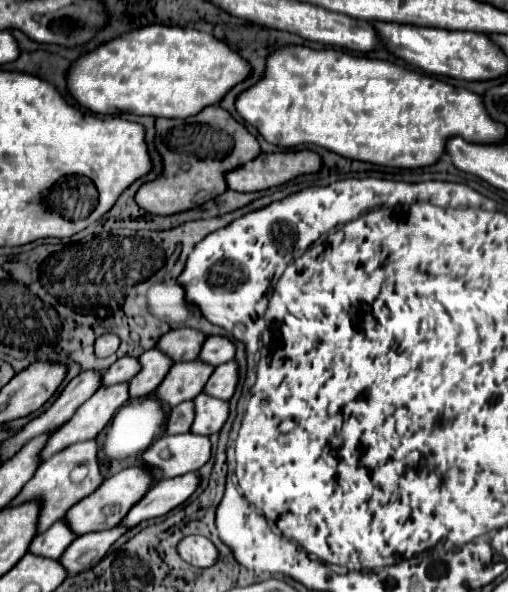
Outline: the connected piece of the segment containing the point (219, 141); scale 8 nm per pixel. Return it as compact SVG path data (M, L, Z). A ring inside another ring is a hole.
M206 106L202 112L184 120L156 118L154 126L154 144L164 170L156 180L142 184L134 196L134 202L150 214L168 216L212 200L226 190L226 182L222 178L224 172L234 170L260 154L258 140L220 106Z

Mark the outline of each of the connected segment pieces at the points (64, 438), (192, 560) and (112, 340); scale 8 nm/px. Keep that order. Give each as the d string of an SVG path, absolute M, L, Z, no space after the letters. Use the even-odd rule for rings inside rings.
M126 382L108 388L98 388L60 430L50 434L46 446L40 452L40 462L48 460L48 456L54 456L70 444L96 438L124 402L128 402Z
M186 536L178 542L176 550L182 560L186 560L188 564L192 564L196 568L212 566L218 556L216 546L204 536Z
M102 334L94 344L94 352L98 358L108 358L118 350L118 344L120 340L116 334Z

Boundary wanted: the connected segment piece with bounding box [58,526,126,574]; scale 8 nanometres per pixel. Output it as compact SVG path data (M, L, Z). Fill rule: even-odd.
M110 528L110 530L102 530L102 532L92 532L92 534L84 534L78 536L58 558L60 564L64 566L64 570L68 574L78 574L88 570L90 566L98 564L104 554L108 552L108 548L126 532L126 528Z

